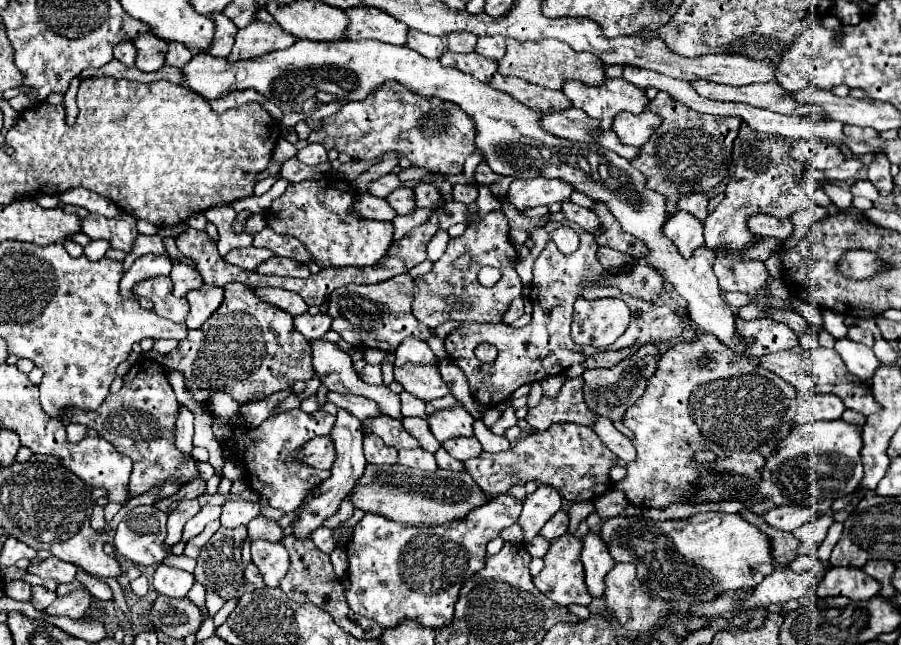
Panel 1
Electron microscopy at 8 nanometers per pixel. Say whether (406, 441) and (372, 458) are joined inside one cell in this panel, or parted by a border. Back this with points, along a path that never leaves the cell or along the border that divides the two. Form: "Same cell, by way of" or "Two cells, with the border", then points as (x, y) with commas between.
Two cells, with the border (364, 435), (375, 434), (375, 436), (378, 436), (387, 446), (396, 448), (398, 451)

